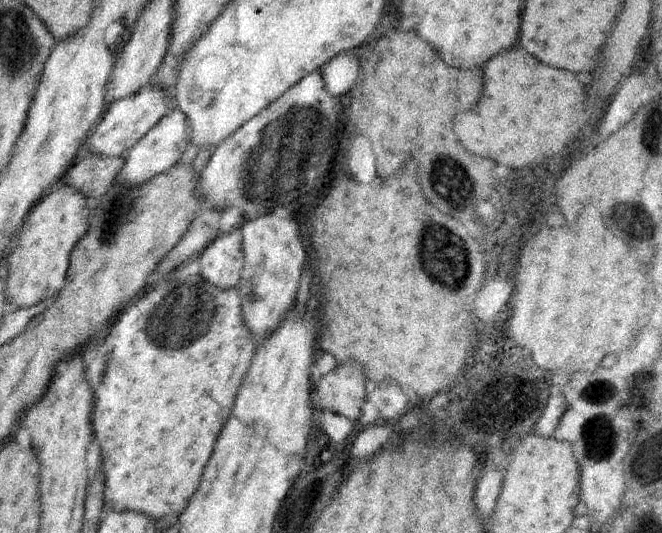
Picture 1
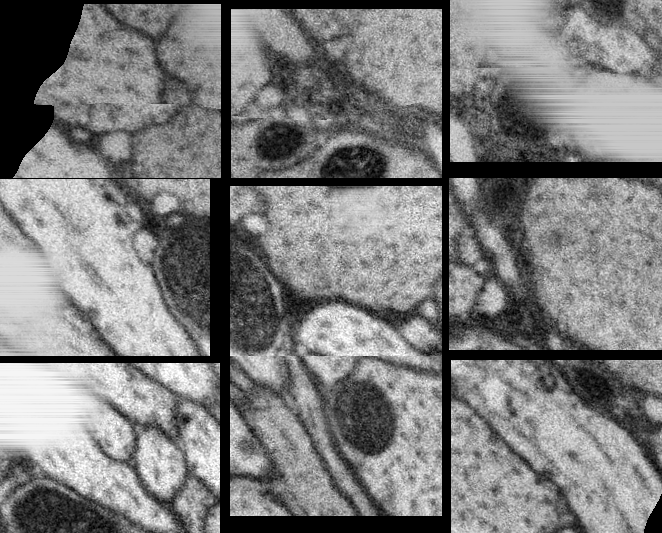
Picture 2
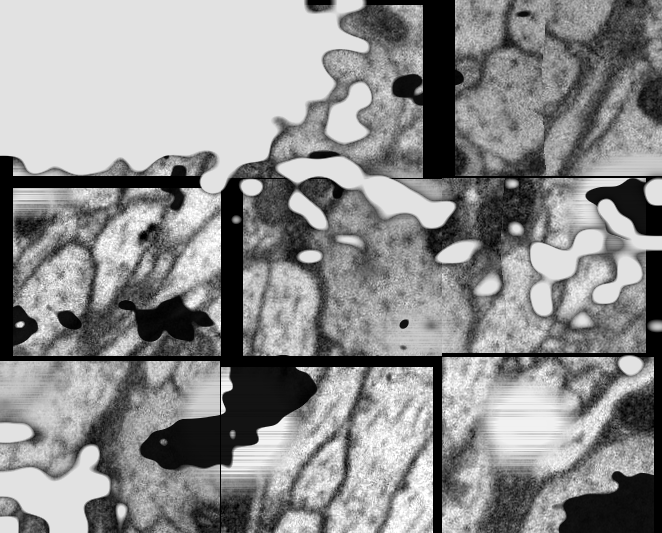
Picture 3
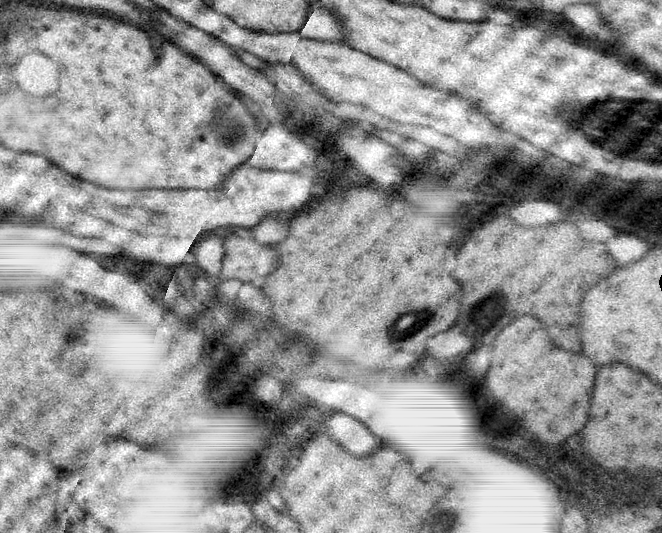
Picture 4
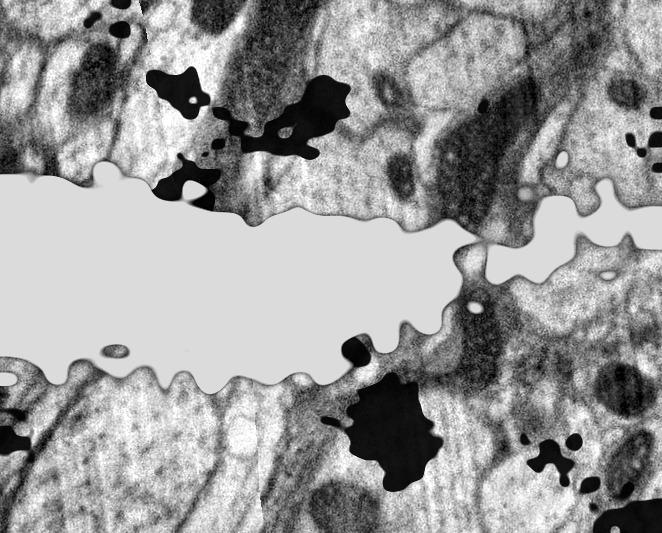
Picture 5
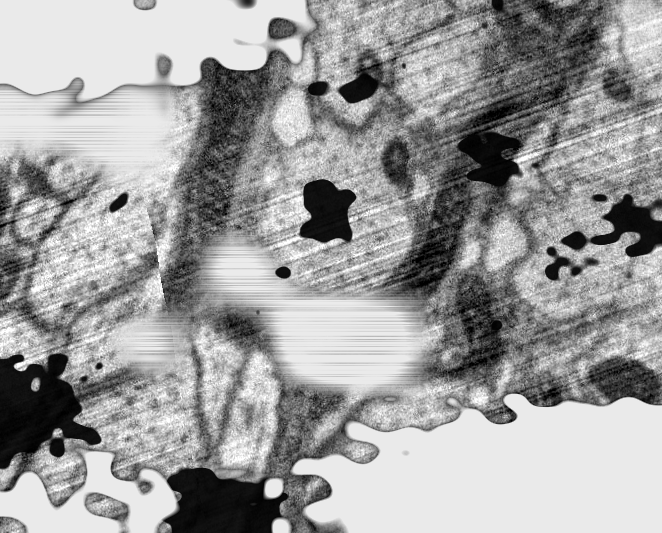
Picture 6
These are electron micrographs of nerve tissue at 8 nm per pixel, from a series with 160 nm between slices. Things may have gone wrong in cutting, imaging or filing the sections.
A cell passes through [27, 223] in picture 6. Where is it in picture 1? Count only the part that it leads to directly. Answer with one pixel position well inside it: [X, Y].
[126, 122]

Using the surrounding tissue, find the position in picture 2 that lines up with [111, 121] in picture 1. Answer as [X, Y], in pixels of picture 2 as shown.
[143, 446]

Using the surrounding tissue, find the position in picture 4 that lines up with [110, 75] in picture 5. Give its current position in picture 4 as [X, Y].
[507, 2]

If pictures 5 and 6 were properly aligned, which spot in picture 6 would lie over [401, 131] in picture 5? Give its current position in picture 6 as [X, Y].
[402, 130]

